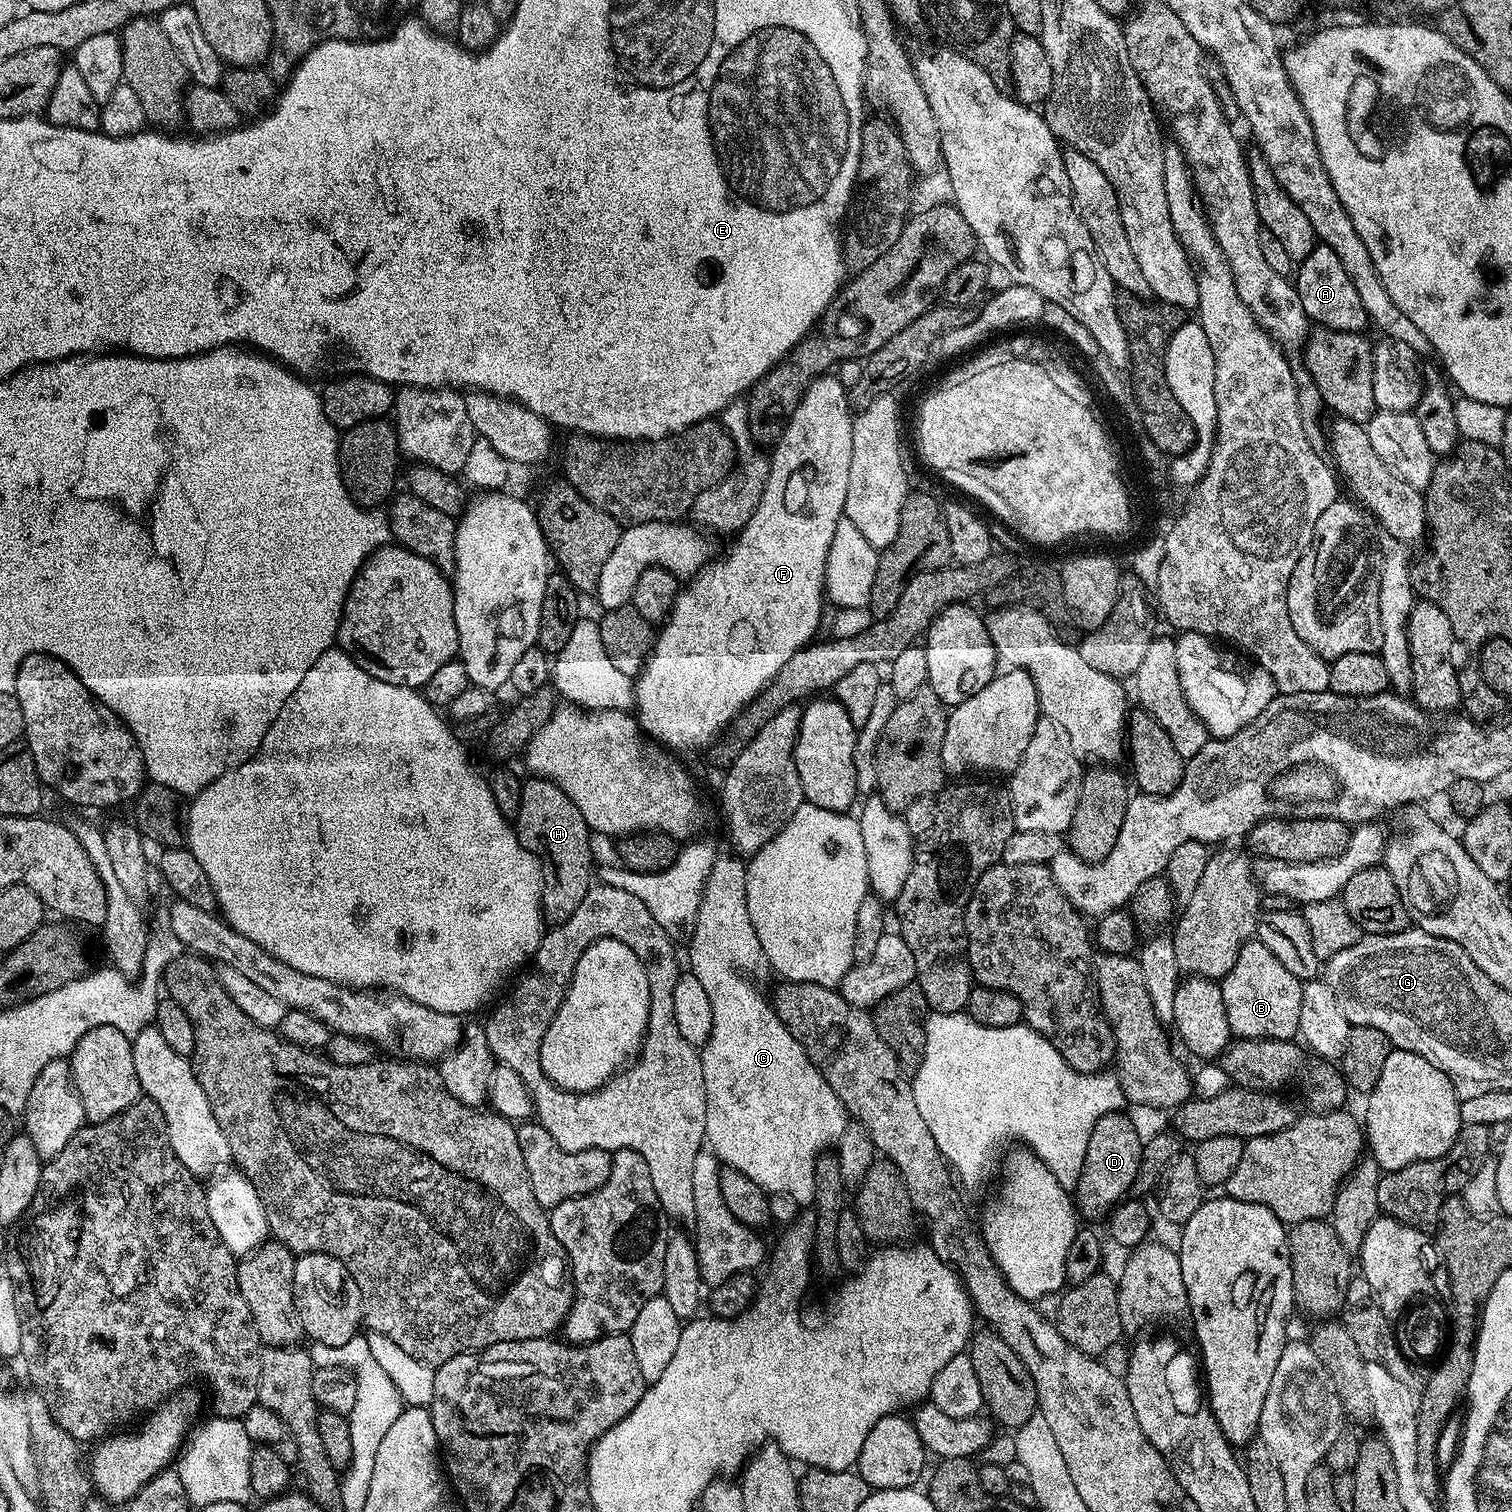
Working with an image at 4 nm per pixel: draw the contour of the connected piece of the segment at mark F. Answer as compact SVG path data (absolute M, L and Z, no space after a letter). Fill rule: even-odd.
M821 374L804 392L803 398L798 402L786 430L780 435L780 439L774 445L774 451L770 456L770 474L766 482L766 490L762 490L762 498L746 526L741 528L735 537L736 544L732 544L725 554L724 560L713 559L704 565L695 576L687 581L688 584L676 593L676 600L672 603L672 610L668 613L668 619L659 625L654 636L652 655L644 664L644 671L634 680L634 708L638 713L638 723L649 737L653 736L660 744L673 748L676 752L692 752L695 748L707 749L723 733L724 729L744 711L744 708L758 695L794 658L794 654L800 651L813 639L812 636L820 628L820 615L824 612L826 604L826 581L824 571L828 565L828 551L830 542L834 542L834 530L838 522L844 516L844 503L846 502L846 490L850 482L850 458L854 450L854 438L852 437L853 409L850 407L850 396L839 375Z

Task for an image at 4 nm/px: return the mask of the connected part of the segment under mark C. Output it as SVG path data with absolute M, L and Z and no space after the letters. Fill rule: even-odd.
M717 855L710 878L706 878L698 918L690 937L692 949L688 952L692 959L690 974L702 982L702 990L706 990L706 998L710 998L710 1010L714 1010L712 1033L700 1052L702 1078L706 1082L704 1135L707 1147L716 1153L721 1165L746 1174L765 1193L790 1195L800 1206L808 1206L814 1198L814 1166L825 1151L824 1144L835 1145L838 1139L837 1129L828 1128L828 1124L844 1126L850 1117L838 1094L830 1090L826 1078L822 1078L814 1062L810 1062L798 1038L786 1030L772 1009L769 997L763 996L744 977L744 964L756 968L763 965L765 959L754 922L750 922L750 910L746 910L746 864L743 859L732 856ZM724 967L732 972L724 972Z

